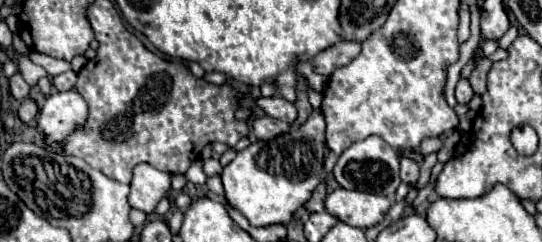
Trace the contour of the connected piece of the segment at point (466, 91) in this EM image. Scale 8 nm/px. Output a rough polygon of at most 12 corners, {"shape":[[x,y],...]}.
{"shape":[[460,77],[456,101],[470,103],[474,91],[470,81]]}

